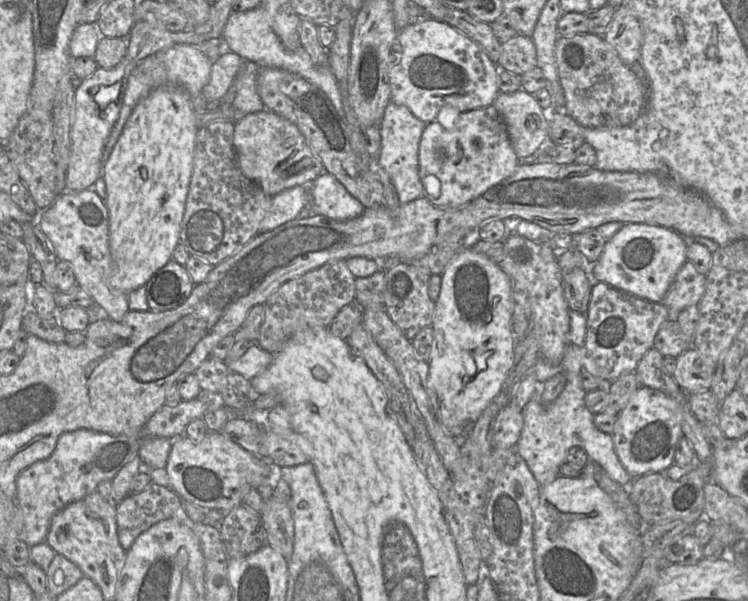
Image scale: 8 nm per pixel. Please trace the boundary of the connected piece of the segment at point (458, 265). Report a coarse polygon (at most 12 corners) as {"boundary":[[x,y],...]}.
{"boundary":[[470,247],[441,276],[428,386],[476,421],[514,363],[513,283]]}

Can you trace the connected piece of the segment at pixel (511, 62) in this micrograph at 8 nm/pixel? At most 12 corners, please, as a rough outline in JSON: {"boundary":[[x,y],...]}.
{"boundary":[[532,38],[502,42],[496,64],[517,76],[537,67]]}

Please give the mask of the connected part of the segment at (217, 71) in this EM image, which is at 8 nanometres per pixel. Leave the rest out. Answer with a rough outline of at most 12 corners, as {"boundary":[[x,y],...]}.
{"boundary":[[232,51],[212,62],[208,102],[230,90],[244,60]]}

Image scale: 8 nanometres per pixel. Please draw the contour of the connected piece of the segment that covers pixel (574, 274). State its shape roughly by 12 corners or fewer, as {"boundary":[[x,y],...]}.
{"boundary":[[581,268],[562,274],[569,309],[586,315],[592,286]]}

